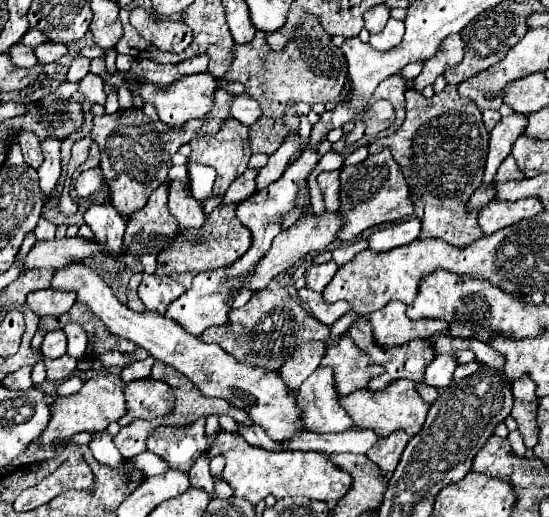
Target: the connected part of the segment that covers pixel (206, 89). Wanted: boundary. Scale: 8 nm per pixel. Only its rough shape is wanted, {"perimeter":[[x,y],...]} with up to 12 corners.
{"perimeter":[[187,75],[161,91],[139,85],[159,119],[181,127],[213,109],[217,81]]}

